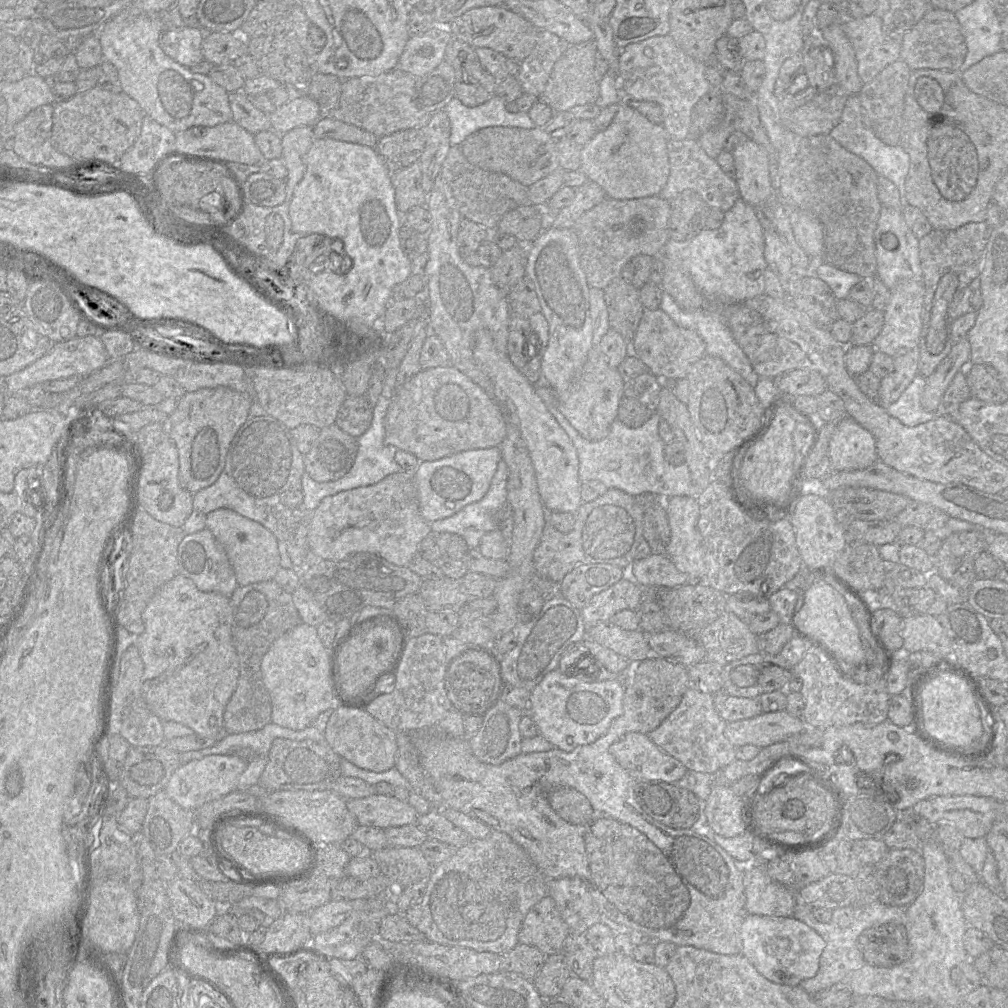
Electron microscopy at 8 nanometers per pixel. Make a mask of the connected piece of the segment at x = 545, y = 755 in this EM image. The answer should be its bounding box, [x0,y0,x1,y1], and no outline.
[410,656,747,955]

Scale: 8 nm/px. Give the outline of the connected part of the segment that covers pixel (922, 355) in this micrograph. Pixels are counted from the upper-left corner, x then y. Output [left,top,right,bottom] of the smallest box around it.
[918,223,992,378]

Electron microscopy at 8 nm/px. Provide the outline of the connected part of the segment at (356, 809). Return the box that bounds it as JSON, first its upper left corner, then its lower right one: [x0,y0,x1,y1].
[347,794,418,829]

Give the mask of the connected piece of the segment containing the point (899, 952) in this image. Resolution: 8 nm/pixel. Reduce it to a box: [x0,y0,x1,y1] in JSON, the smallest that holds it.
[857,923,909,967]

